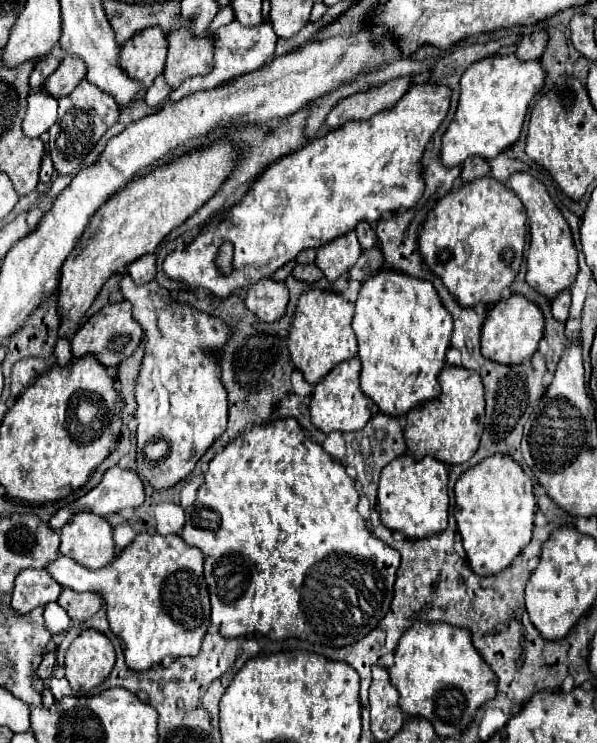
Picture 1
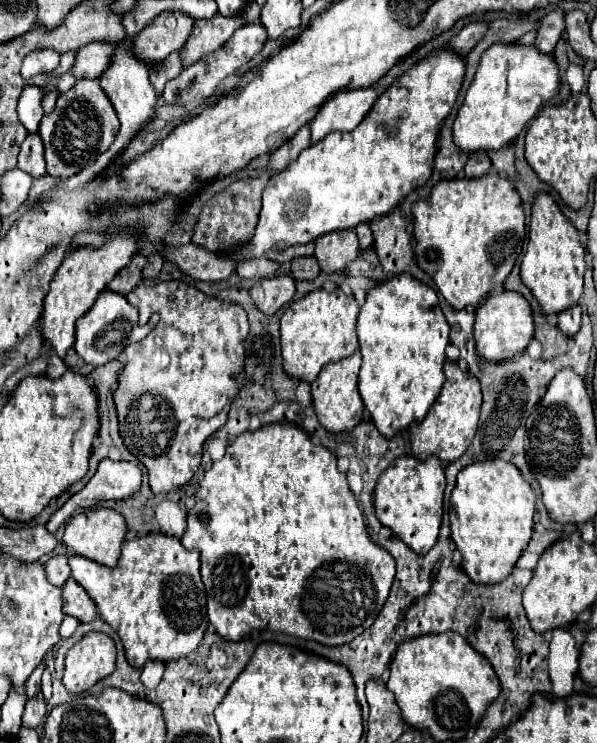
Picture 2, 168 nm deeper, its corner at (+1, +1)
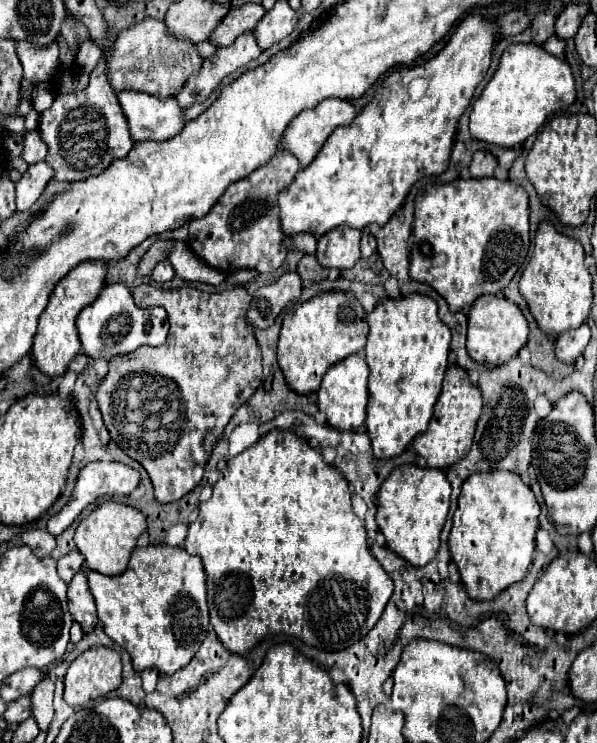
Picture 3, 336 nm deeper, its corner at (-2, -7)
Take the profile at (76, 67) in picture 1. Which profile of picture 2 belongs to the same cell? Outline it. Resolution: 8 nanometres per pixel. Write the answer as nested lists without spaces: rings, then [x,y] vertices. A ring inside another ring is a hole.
[[[87,44],[85,48],[81,48],[75,56],[71,74],[75,80],[83,80],[83,78],[97,78],[101,76],[101,72],[107,68],[109,64],[109,56],[113,54],[115,44]]]

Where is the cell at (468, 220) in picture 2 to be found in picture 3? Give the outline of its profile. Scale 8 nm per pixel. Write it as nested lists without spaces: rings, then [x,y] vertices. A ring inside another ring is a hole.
[[[458,178],[454,182],[448,184],[428,184],[424,194],[416,196],[416,204],[414,204],[416,212],[414,212],[414,228],[412,228],[412,240],[410,240],[410,278],[418,280],[418,282],[426,282],[430,284],[440,296],[444,296],[444,300],[448,302],[448,308],[452,312],[462,310],[464,306],[470,306],[478,296],[482,294],[496,294],[502,292],[510,280],[514,278],[514,274],[518,272],[518,268],[524,264],[526,256],[528,256],[528,248],[530,248],[530,236],[528,236],[528,194],[522,186],[512,186],[508,180],[502,182],[498,178],[482,178],[482,180],[474,180],[474,178]]]

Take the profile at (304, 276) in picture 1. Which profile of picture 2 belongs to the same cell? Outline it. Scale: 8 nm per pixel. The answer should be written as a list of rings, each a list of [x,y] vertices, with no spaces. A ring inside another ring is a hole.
[[[305,256],[305,258],[295,258],[291,262],[291,276],[295,280],[313,280],[319,274],[319,264],[315,256]]]

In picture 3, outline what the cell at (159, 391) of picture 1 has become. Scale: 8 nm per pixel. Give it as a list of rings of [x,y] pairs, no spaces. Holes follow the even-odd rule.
[[[150,284],[132,290],[138,306],[164,306],[170,318],[168,340],[156,348],[138,348],[108,360],[108,374],[96,390],[96,402],[112,440],[136,462],[140,462],[152,484],[158,502],[176,502],[192,492],[210,460],[216,440],[222,436],[232,414],[256,392],[262,380],[262,354],[254,332],[246,326],[244,312],[252,300],[246,288],[232,288],[208,294],[196,288],[158,290]]]

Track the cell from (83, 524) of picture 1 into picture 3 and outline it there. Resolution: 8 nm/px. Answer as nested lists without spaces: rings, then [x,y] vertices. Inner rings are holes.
[[[104,502],[78,524],[74,542],[76,542],[76,548],[86,558],[86,568],[96,570],[100,574],[116,576],[126,570],[130,554],[136,546],[136,540],[140,534],[146,532],[146,528],[148,528],[146,516],[140,510],[118,502]]]

